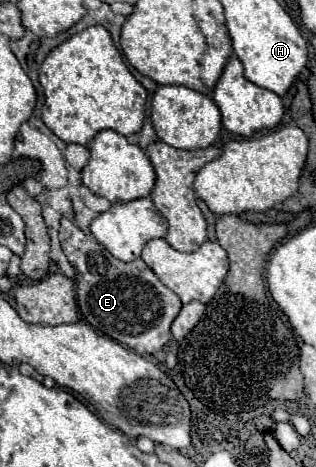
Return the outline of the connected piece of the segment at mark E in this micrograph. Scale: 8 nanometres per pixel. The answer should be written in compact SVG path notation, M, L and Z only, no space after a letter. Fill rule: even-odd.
M61 219L59 239L69 263L75 267L77 303L87 323L139 355L159 351L171 339L169 327L181 309L181 299L157 279L143 259L131 263L115 259L93 235L83 233L67 219Z

